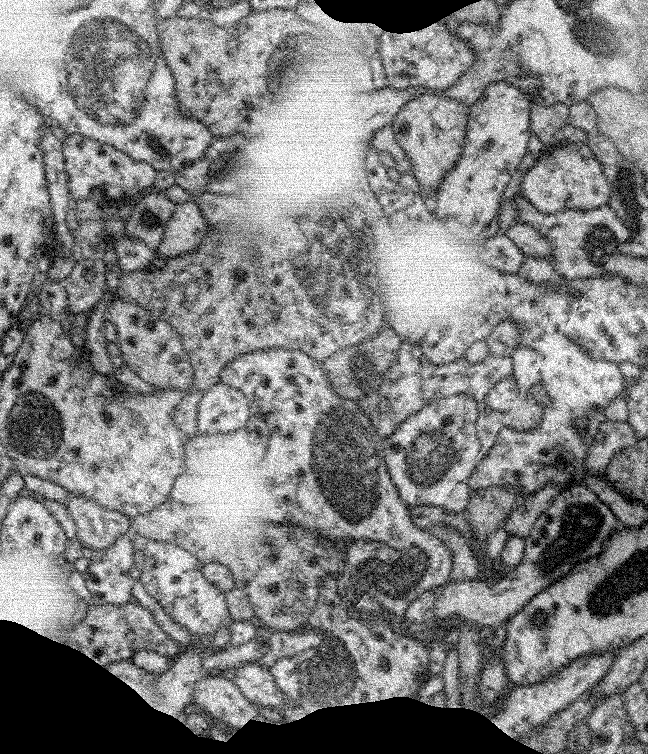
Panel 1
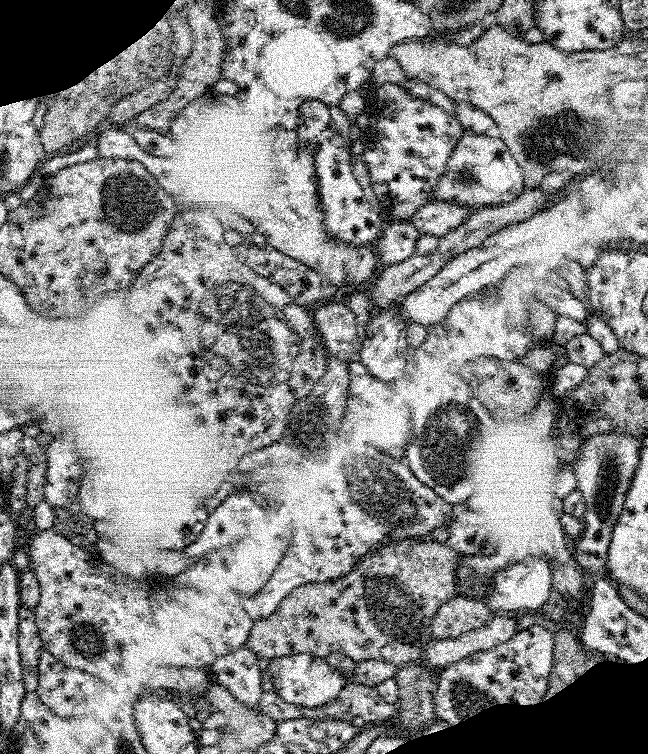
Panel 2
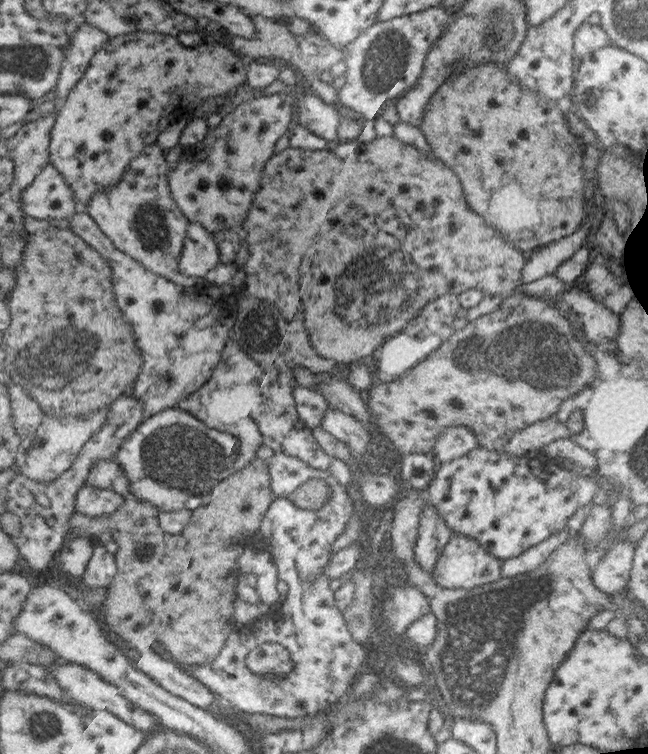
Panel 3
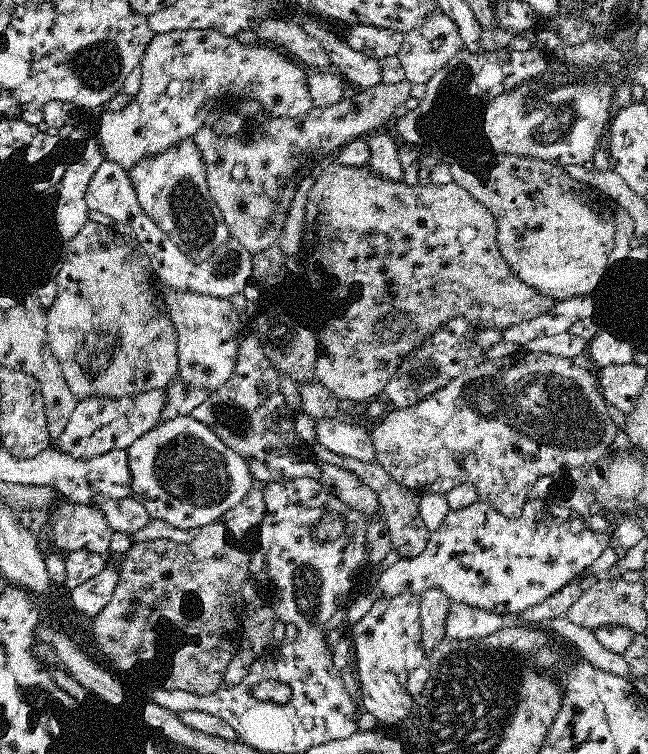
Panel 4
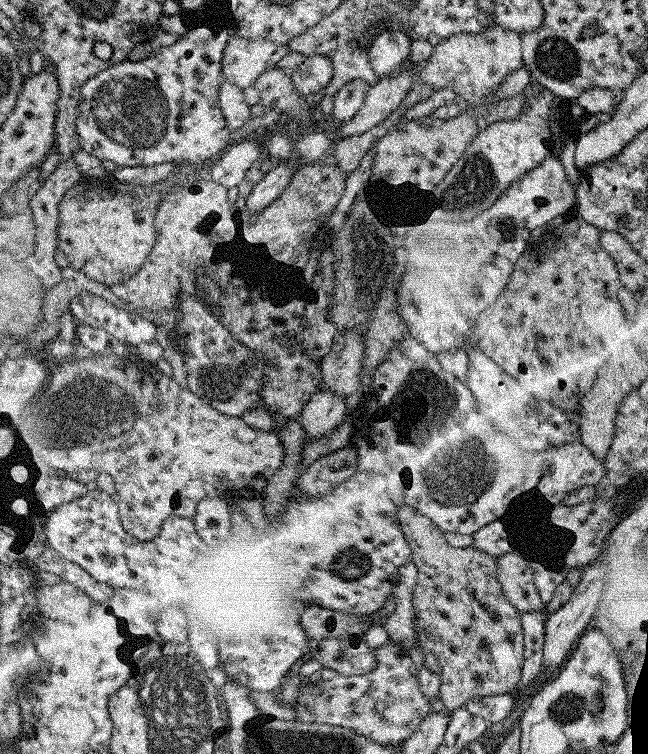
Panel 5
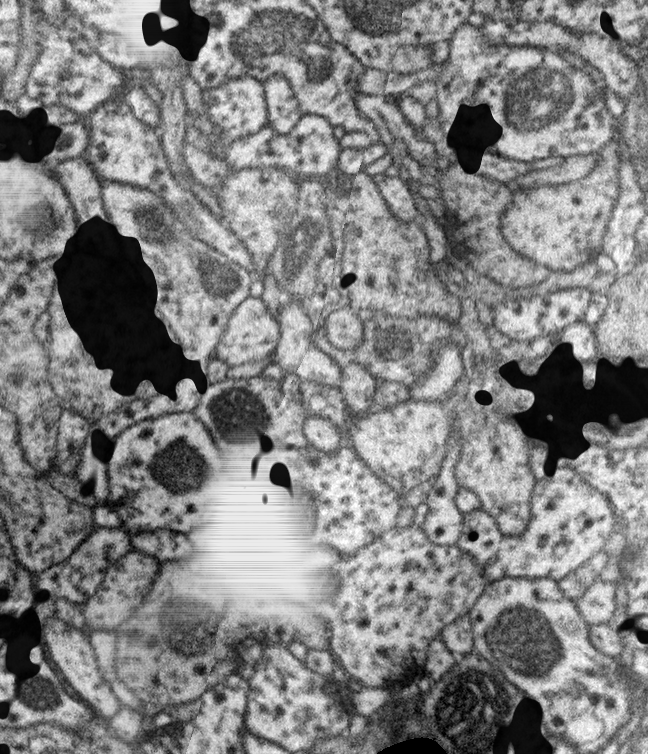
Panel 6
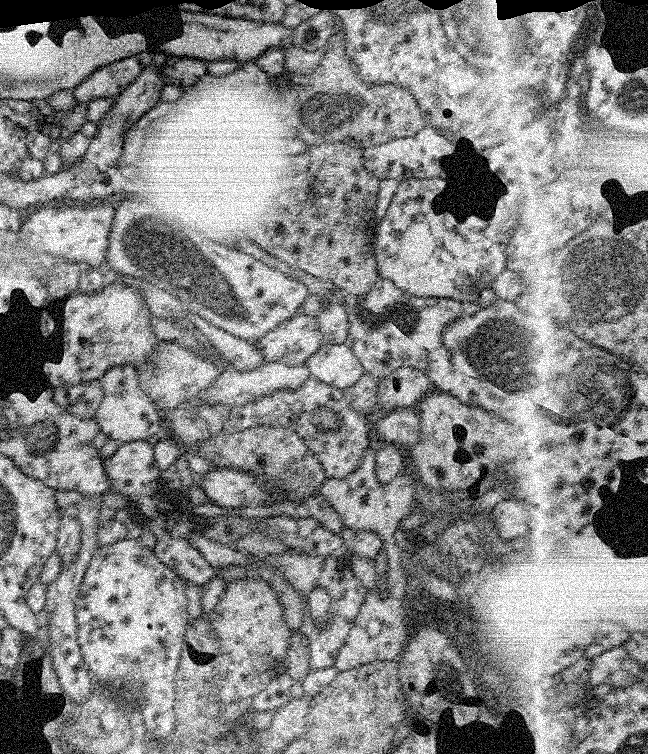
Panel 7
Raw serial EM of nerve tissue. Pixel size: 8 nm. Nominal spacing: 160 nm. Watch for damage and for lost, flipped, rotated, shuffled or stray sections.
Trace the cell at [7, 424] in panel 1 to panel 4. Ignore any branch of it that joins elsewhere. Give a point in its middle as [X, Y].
[215, 72]

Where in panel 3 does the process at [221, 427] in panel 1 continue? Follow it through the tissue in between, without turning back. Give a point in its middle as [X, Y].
[199, 256]

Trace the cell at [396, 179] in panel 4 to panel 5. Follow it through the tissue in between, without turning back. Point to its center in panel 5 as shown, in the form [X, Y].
[270, 189]

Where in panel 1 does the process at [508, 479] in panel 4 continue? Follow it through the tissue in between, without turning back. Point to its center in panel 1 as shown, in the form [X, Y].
[431, 129]

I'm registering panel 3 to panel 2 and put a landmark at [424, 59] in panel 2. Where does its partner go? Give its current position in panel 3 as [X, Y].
[587, 537]

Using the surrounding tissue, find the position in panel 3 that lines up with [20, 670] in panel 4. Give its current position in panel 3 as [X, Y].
[29, 686]

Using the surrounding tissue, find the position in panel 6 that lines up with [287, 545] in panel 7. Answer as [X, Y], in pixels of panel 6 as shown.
[466, 274]

